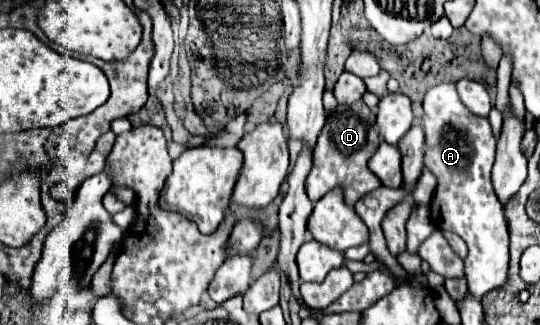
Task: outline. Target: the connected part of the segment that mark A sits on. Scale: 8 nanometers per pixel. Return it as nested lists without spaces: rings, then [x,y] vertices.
[[[454,83],[436,85],[426,93],[422,127],[426,133],[424,165],[438,181],[434,199],[430,203],[432,221],[438,229],[452,231],[466,241],[468,255],[464,261],[464,273],[468,279],[468,289],[472,295],[482,297],[484,293],[506,285],[510,261],[508,227],[504,223],[502,203],[498,201],[490,179],[496,137],[490,121],[470,113],[460,101]]]

